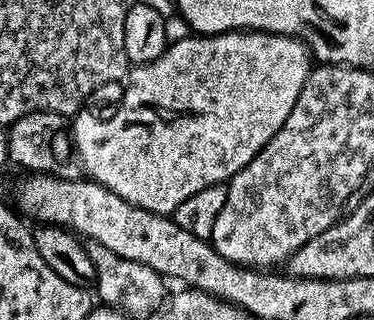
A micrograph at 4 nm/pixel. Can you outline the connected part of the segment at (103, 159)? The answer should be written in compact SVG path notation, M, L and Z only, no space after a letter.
M235 31L233 33L189 36L180 38L175 45L174 42L167 44L160 59L147 65L133 66L129 70L124 81L124 85L127 85L126 94L123 95L118 110L107 121L102 117L97 117L94 113L86 113L87 111L79 112L72 121L74 124L74 149L78 152L76 157L85 176L91 181L108 187L108 191L120 195L120 199L128 199L128 203L132 203L136 207L144 207L144 211L173 214L174 209L180 207L180 203L184 203L184 199L188 199L188 195L196 195L196 191L204 191L204 187L229 182L230 178L238 174L266 146L268 139L272 139L272 135L276 135L276 131L280 131L284 119L288 119L292 107L296 107L296 99L300 99L300 91L312 68L310 50L297 37L261 31Z

